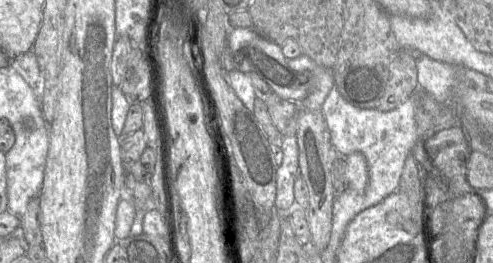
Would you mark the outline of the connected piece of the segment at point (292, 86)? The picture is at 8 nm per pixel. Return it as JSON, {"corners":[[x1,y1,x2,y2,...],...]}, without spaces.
{"corners":[[235,27,228,39,236,70,256,73,281,98,292,102,304,100,315,87,314,73,293,70,282,52,281,46,266,39,253,28]]}

